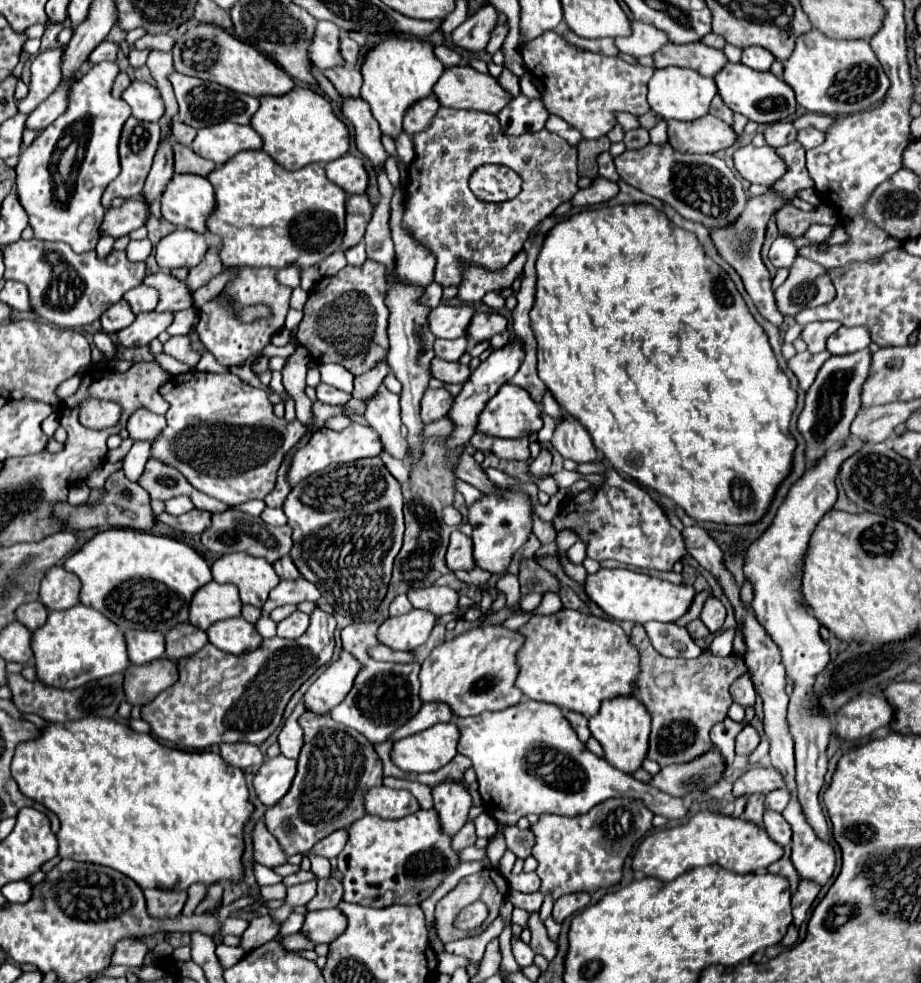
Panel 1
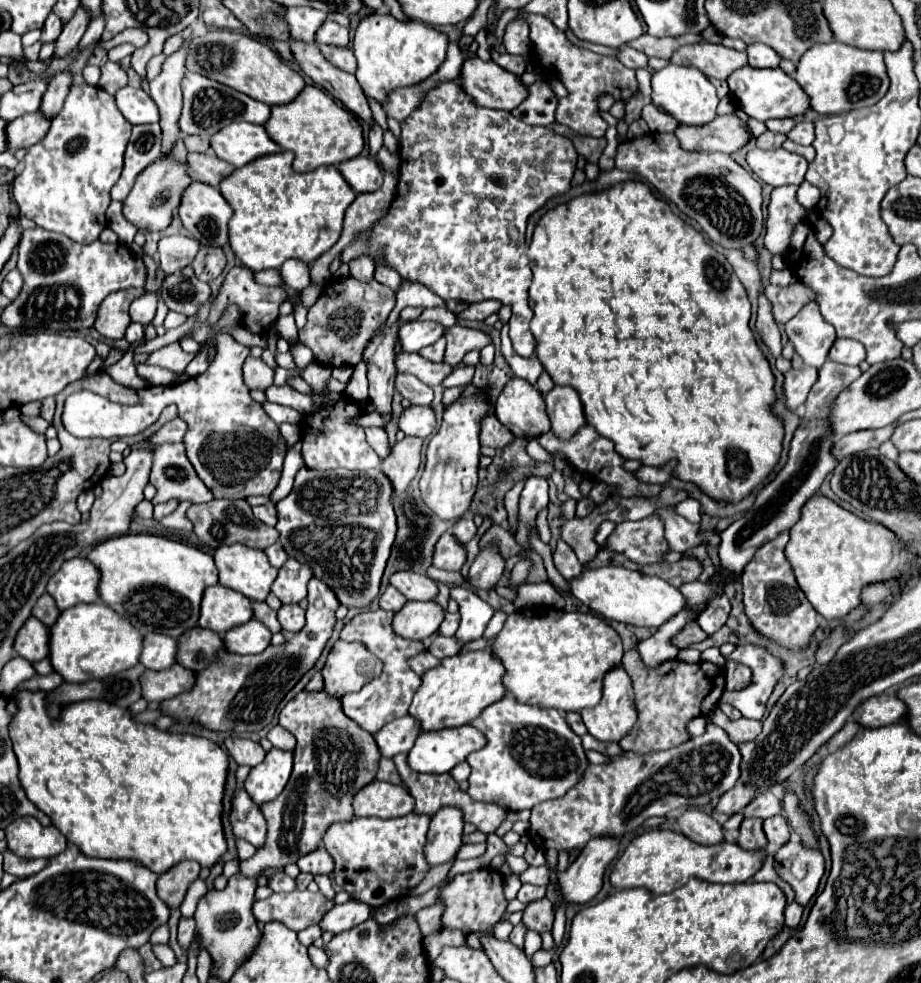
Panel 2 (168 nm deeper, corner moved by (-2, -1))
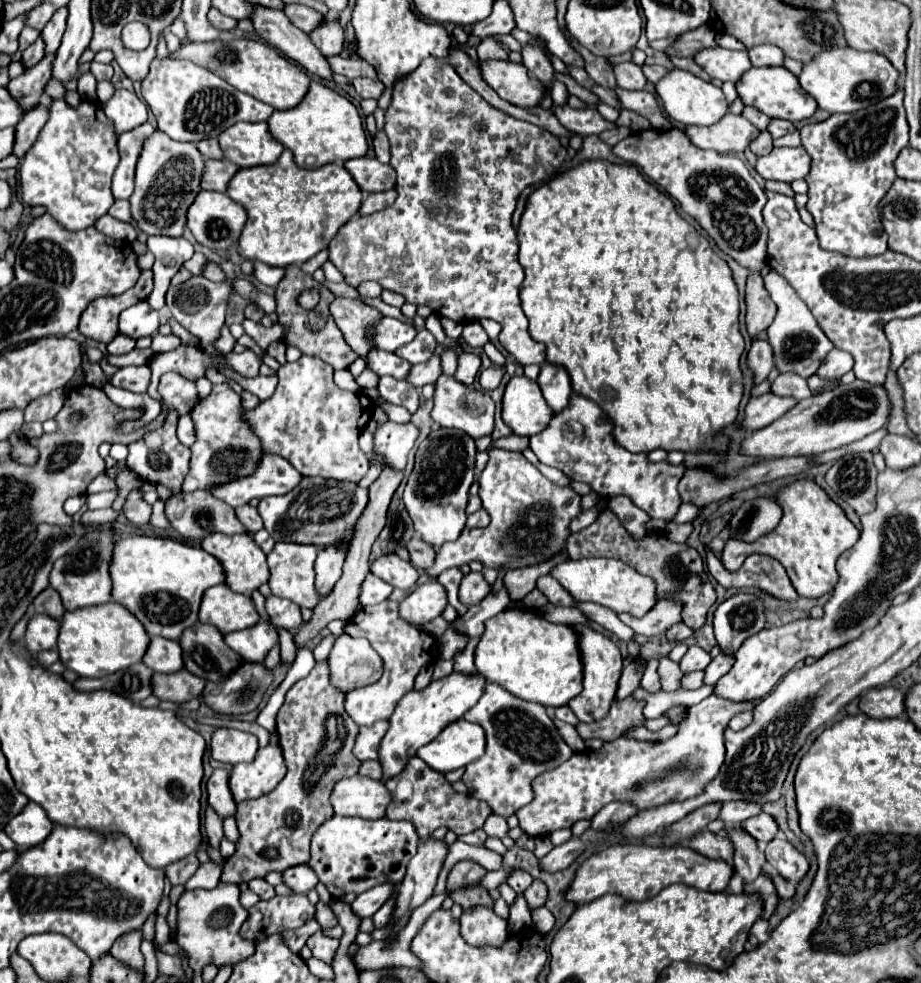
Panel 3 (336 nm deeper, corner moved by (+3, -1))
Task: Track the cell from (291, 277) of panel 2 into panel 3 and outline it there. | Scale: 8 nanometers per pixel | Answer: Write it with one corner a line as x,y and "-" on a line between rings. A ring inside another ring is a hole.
253,262
253,276
269,286
277,286
279,278
283,278
283,268
275,268
275,266
267,266
263,262

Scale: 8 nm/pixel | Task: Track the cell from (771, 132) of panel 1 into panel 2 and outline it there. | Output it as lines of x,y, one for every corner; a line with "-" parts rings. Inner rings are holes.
764,132
760,138
756,138
756,146
764,148
764,150
772,150
772,148
780,148
786,140
786,134
778,134
778,132

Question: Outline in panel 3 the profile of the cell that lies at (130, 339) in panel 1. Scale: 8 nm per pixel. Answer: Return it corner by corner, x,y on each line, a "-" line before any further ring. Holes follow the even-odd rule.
115,336
113,342
107,344
107,352
109,354
115,354
115,356
121,356
121,354
127,354
135,348
135,342
131,342
131,338
123,338
123,336

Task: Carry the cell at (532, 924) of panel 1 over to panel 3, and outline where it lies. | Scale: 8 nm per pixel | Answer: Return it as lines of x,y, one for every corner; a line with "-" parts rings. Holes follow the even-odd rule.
533,880
533,884
523,892
523,896
527,898
529,906
531,908
537,908
537,906
543,906
545,904
545,898
547,898
547,886
541,882
541,880

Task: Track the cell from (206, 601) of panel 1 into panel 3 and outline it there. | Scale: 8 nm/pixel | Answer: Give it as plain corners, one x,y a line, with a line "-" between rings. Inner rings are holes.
217,584
203,596
199,620
217,626
223,634
229,634
255,626
261,618
253,606
251,596
235,594
225,584

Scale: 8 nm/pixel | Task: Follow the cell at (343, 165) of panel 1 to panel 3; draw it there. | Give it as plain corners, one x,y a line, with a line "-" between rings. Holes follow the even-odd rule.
351,158
345,162
345,168
365,192
383,192
395,186
395,170
391,164
383,164
377,158

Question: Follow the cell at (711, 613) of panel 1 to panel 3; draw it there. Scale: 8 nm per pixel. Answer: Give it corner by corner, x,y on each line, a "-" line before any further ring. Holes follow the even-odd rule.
607,508
599,514
599,518
589,524
587,528
571,534
567,540
567,554
573,560
579,558
617,558
635,568
643,576
651,576
657,586
657,600
675,600
683,606
681,618
683,624
697,630
703,626
707,610
715,604
715,590
709,582
709,576
705,574
703,558
695,548
689,548
687,544
677,544
667,538
665,532
651,530
643,538
633,538
619,518

